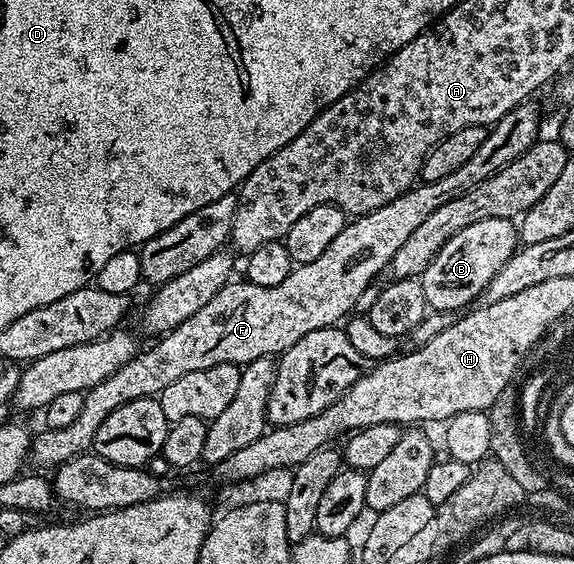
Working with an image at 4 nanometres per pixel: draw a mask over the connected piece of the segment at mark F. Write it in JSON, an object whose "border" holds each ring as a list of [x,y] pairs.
{"border":[[[532,103],[514,107],[489,128],[486,143],[482,143],[482,147],[478,147],[476,154],[462,167],[458,167],[458,171],[446,175],[446,179],[417,184],[415,187],[407,189],[402,195],[398,195],[398,199],[378,207],[373,213],[362,213],[355,219],[349,220],[342,232],[335,237],[334,243],[330,243],[330,247],[326,247],[326,251],[322,251],[322,255],[318,255],[318,259],[314,259],[314,263],[296,265],[292,273],[286,275],[286,279],[282,279],[282,283],[278,283],[278,287],[262,287],[247,279],[241,279],[241,281],[236,279],[226,287],[222,287],[222,291],[218,291],[218,295],[214,295],[214,299],[210,299],[210,303],[206,303],[206,307],[202,307],[202,311],[190,315],[190,319],[186,319],[186,323],[179,325],[173,333],[164,334],[163,337],[152,343],[145,353],[144,350],[137,352],[136,356],[131,357],[118,371],[114,371],[114,375],[110,375],[102,383],[87,390],[82,397],[84,402],[81,403],[80,410],[77,411],[73,421],[68,421],[65,425],[58,426],[57,429],[44,429],[40,434],[37,432],[32,439],[31,464],[33,461],[34,464],[52,471],[65,465],[70,459],[89,452],[94,443],[94,435],[98,435],[98,427],[102,427],[102,422],[109,417],[110,411],[114,411],[118,407],[122,407],[122,403],[130,403],[134,399],[159,398],[160,393],[166,391],[166,387],[170,387],[170,383],[182,379],[182,375],[190,375],[190,371],[202,371],[206,367],[214,367],[222,363],[243,367],[256,359],[271,358],[273,355],[285,353],[290,347],[294,347],[294,343],[298,343],[298,339],[302,339],[302,335],[310,335],[310,331],[326,329],[343,322],[355,310],[358,295],[362,295],[362,291],[366,291],[366,287],[374,284],[377,280],[375,277],[380,272],[383,274],[387,270],[390,259],[394,259],[394,251],[398,251],[398,247],[402,247],[402,243],[406,243],[406,239],[410,239],[410,235],[414,235],[414,231],[418,231],[418,227],[422,223],[422,219],[426,219],[426,215],[438,211],[438,207],[442,207],[442,203],[450,203],[450,199],[458,199],[458,195],[470,191],[470,187],[478,187],[478,183],[486,183],[486,179],[490,179],[490,175],[494,175],[510,163],[514,163],[514,159],[518,159],[529,147],[536,144],[541,136],[539,133],[540,113],[532,106]]]}

